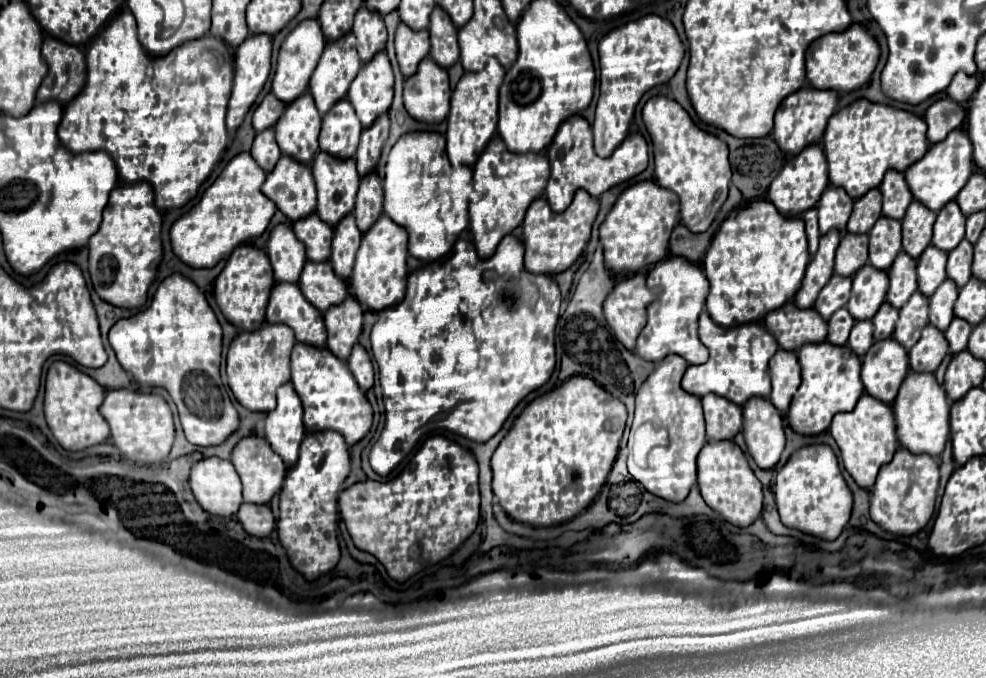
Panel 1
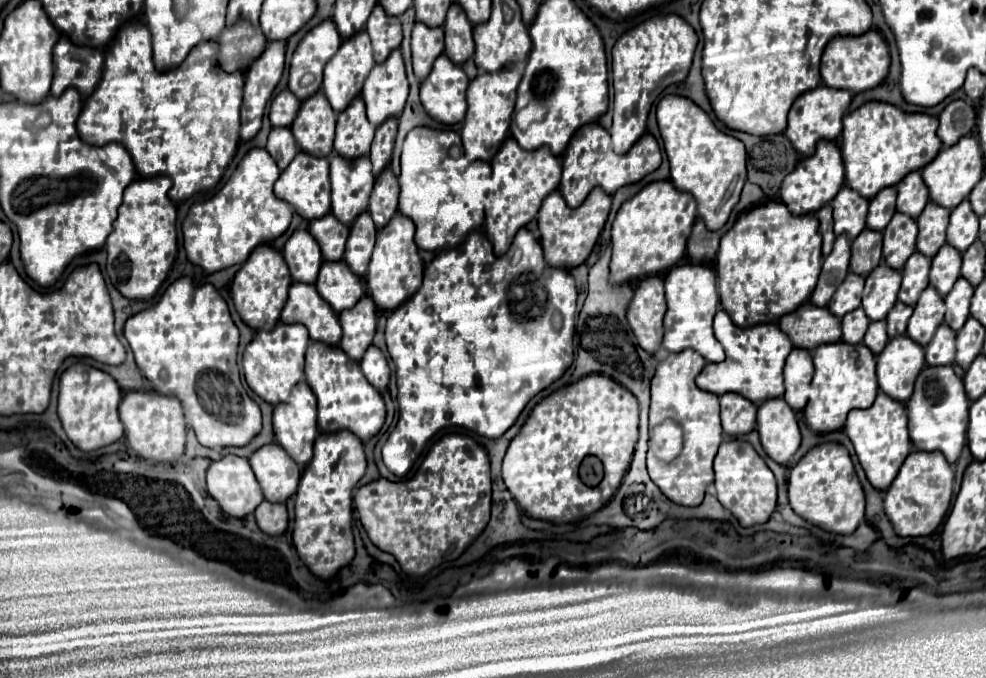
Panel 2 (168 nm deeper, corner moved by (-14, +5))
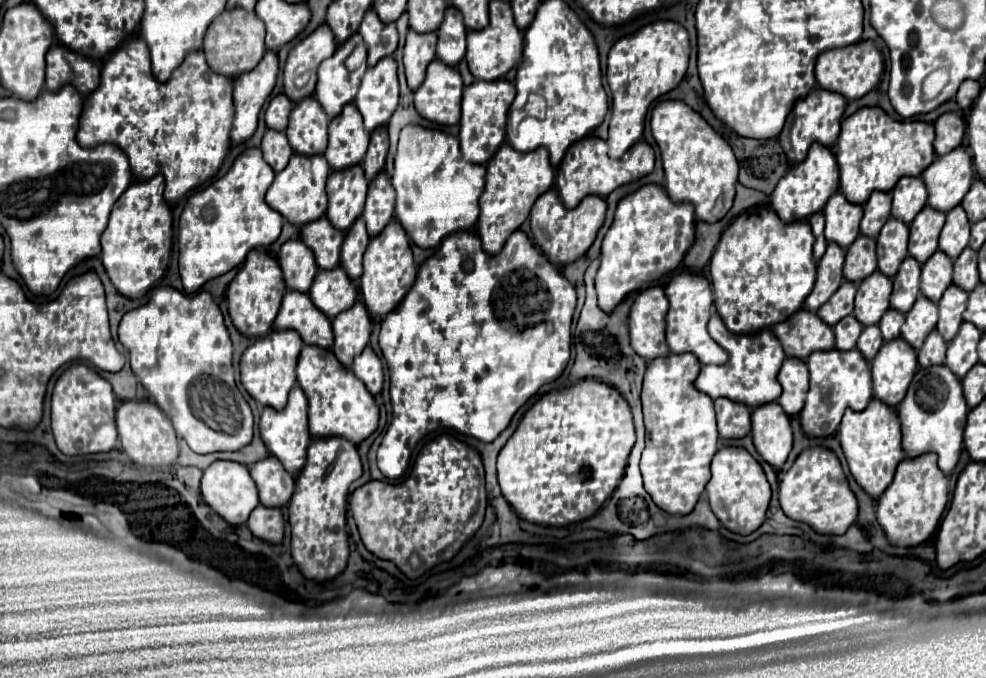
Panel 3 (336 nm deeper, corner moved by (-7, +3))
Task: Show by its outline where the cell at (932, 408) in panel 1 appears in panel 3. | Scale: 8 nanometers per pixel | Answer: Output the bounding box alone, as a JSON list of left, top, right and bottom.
[897,365,969,475]

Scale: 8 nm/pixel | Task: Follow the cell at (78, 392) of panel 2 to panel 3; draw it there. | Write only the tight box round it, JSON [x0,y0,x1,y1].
[51,365,117,455]

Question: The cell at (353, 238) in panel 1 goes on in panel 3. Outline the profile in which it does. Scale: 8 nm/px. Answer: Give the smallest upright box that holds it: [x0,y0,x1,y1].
[341,217,369,279]

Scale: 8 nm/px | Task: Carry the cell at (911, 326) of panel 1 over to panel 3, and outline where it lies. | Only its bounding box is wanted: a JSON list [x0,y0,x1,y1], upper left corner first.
[901,295,937,349]

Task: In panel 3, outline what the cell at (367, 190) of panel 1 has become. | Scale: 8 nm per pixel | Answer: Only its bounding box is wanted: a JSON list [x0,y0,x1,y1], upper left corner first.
[363,171,395,237]

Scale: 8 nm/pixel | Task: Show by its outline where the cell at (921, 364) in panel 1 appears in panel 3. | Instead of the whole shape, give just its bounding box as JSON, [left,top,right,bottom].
[919,331,947,367]

